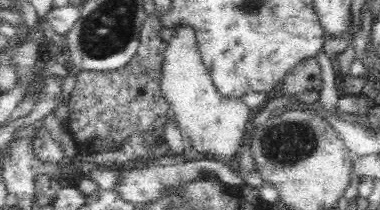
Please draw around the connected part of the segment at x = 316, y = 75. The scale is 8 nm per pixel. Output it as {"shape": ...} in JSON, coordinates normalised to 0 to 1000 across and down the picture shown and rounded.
{"shape":[[[829,271],[784,295],[739,390],[745,438],[755,452],[824,424],[842,429],[845,395],[842,314]]]}

